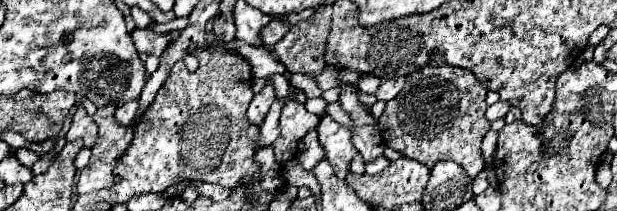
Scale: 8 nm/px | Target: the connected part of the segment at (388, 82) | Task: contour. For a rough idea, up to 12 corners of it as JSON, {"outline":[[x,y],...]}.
{"outline":[[405,76],[383,78],[377,90],[377,100],[393,100]]}

